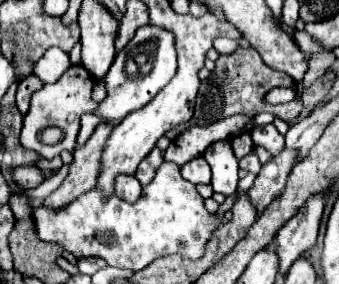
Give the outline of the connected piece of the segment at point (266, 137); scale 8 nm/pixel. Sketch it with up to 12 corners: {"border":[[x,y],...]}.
{"border":[[272,123],[256,127],[254,145],[264,147],[270,155],[284,149],[284,137]]}

